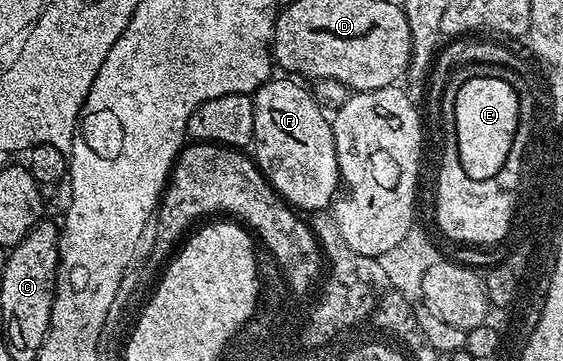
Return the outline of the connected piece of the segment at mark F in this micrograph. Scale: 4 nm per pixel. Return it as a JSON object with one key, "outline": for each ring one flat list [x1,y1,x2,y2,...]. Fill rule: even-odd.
{"outline":[[284,79,288,80,267,80,254,93,254,159,283,200,301,213,315,214,327,209,342,188,332,122,309,89,308,93,295,79]]}

